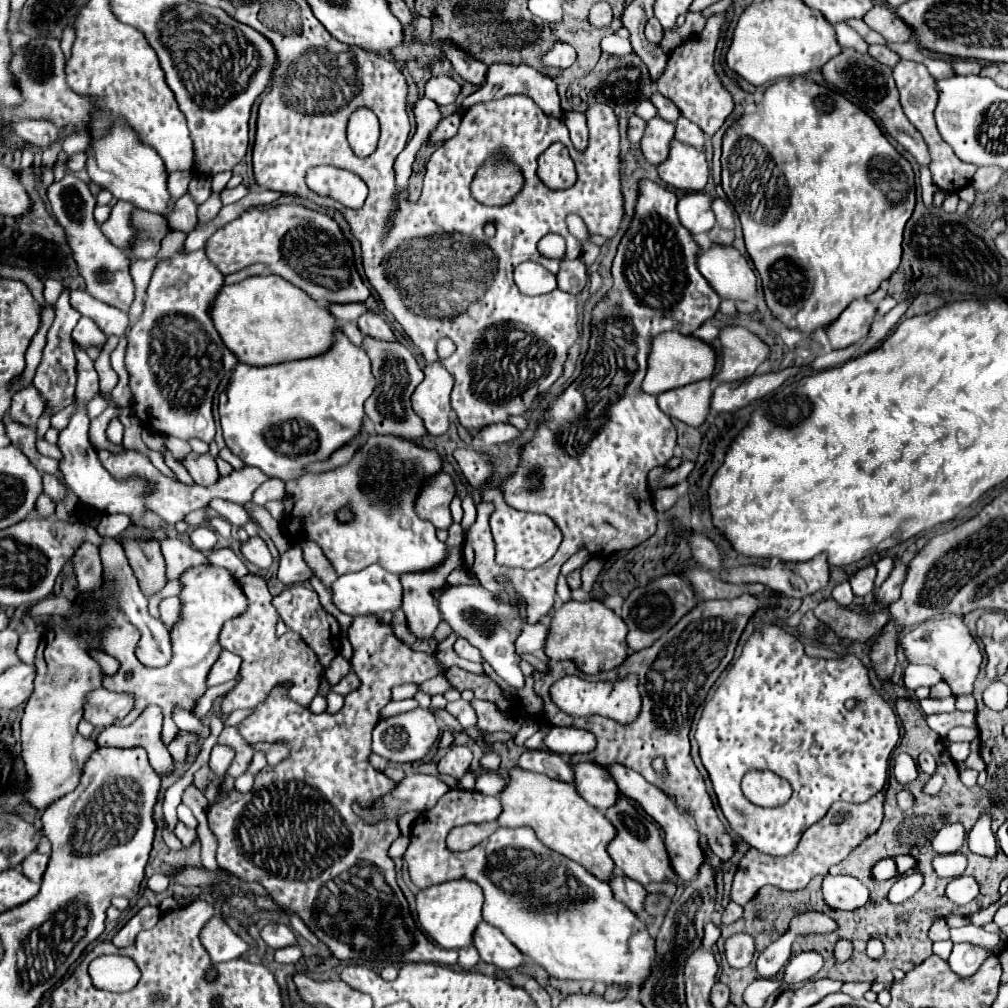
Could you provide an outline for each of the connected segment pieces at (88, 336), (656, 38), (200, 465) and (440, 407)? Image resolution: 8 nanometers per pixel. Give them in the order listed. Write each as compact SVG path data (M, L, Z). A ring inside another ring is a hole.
M81 317L81 319L79 319L79 323L75 325L71 337L73 337L73 343L75 343L77 347L81 347L83 351L89 349L89 347L93 347L93 345L103 347L105 341L107 341L105 333L103 333L93 321L89 321L89 317Z
M655 17L649 19L649 23L645 27L645 35L647 35L647 41L651 41L651 43L659 43L663 39L663 27L659 25L659 21Z
M191 451L183 459L183 465L189 471L189 475L193 477L193 481L199 485L211 485L219 477L219 471L217 471L217 465L215 465L215 459L211 457L211 453L197 455Z
M441 361L423 367L425 379L413 393L413 409L425 421L431 435L443 435L449 429L451 415L451 389L453 377L441 365Z

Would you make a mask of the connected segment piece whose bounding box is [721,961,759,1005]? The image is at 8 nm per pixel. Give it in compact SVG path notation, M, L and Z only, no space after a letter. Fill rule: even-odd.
M755 961L749 967L745 967L745 969L733 969L731 965L723 963L721 981L725 981L729 985L729 989L731 989L731 1001L735 1005L743 1005L743 991L755 979L759 979L759 973L755 969Z

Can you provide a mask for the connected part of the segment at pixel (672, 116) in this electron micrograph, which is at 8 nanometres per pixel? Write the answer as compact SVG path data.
M654 91L649 100L657 107L657 111L659 111L659 117L663 117L665 121L671 121L671 123L675 123L679 117L681 117L681 111L677 109L677 105L671 101L671 99L667 99L667 97L663 97L658 91Z

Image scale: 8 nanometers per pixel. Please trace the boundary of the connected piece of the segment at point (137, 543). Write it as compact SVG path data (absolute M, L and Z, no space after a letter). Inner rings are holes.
M125 539L123 547L145 597L159 593L167 585L165 559L159 543L155 539Z

